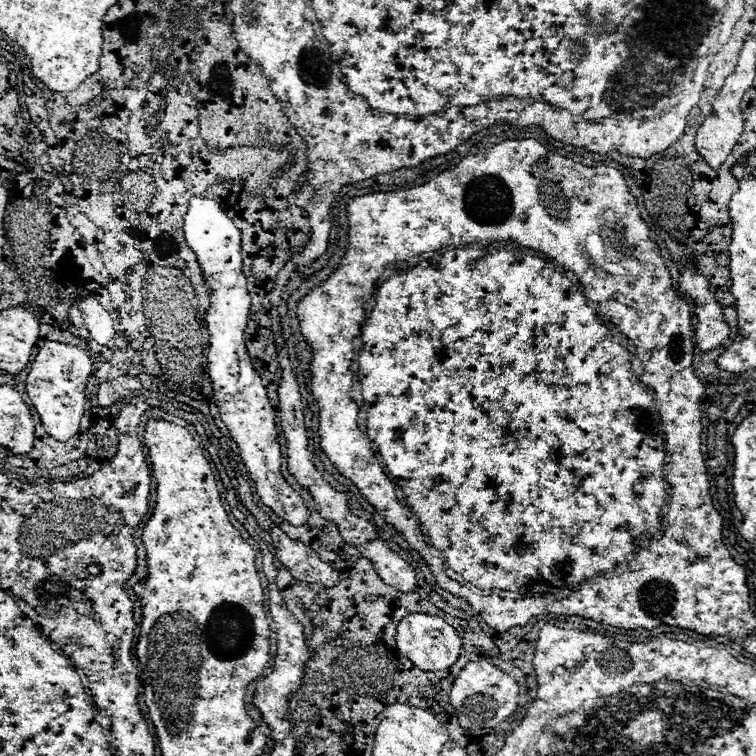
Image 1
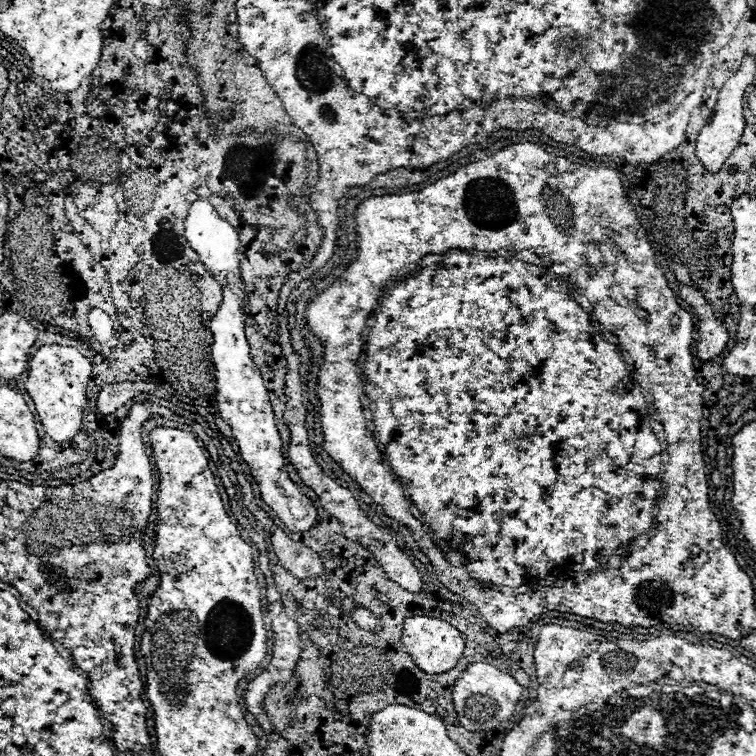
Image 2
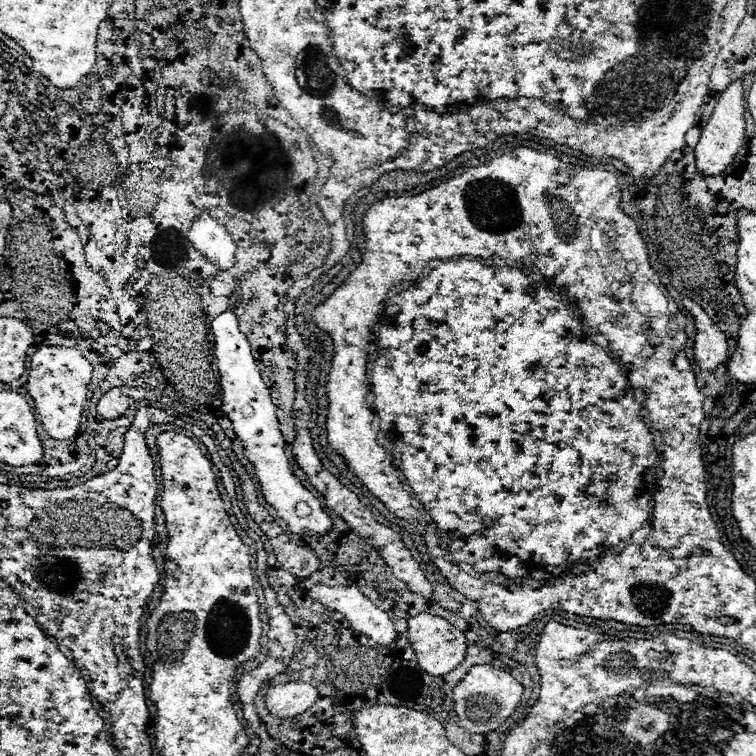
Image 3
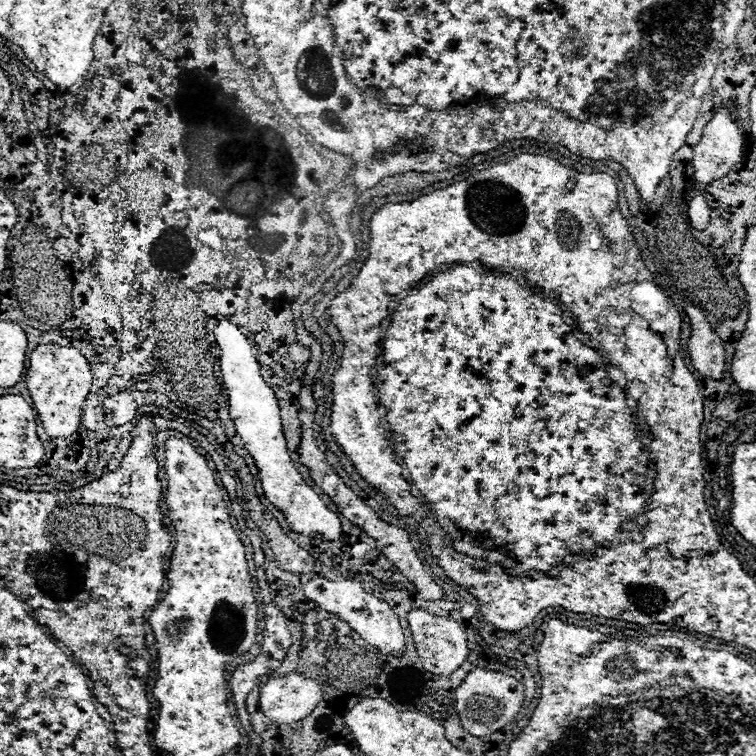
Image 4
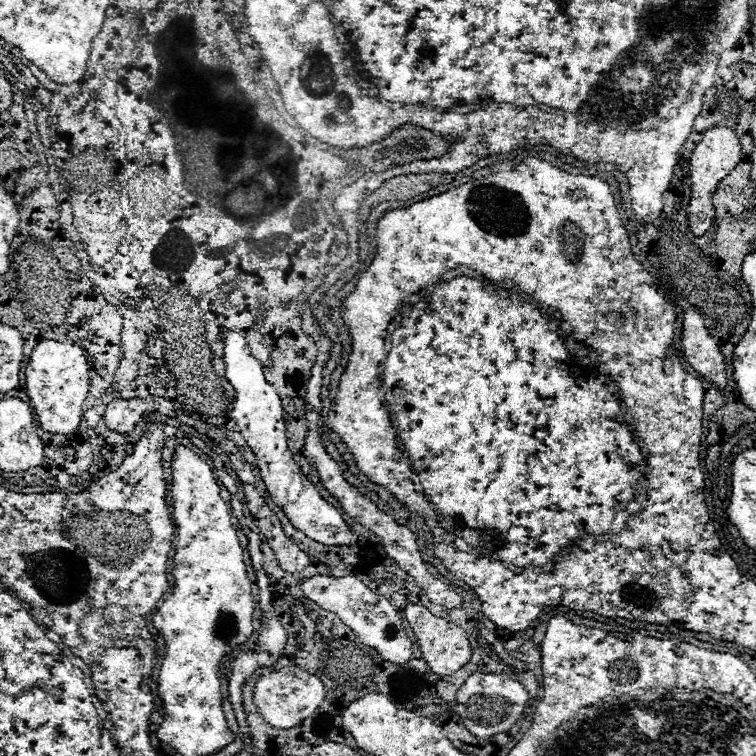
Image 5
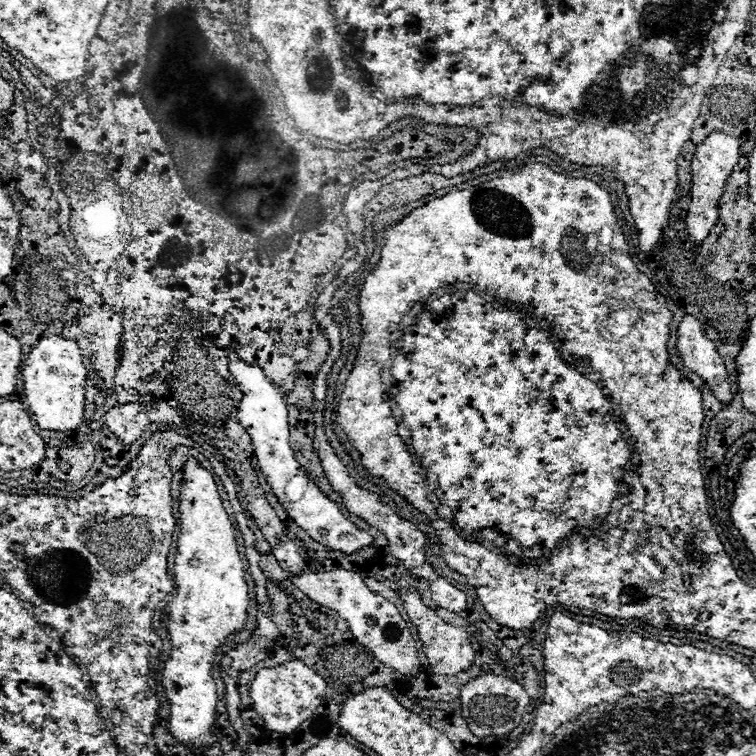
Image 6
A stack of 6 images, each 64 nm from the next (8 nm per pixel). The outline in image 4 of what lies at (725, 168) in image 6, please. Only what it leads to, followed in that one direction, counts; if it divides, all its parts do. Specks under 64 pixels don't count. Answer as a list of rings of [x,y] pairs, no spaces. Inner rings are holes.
[[[732,100],[726,108],[718,108],[714,118],[704,126],[704,134],[702,140],[694,146],[694,158],[692,158],[692,166],[694,166],[694,180],[704,186],[714,178],[726,176],[734,164],[740,162],[742,156],[742,146],[744,146],[744,134],[742,128],[738,124],[738,120],[732,116],[732,108],[736,108],[736,102]],[[696,188],[694,190],[694,198],[690,202],[690,208],[688,208],[688,218],[690,218],[690,224],[698,230],[704,230],[710,222],[710,208],[706,204],[706,200],[702,198],[702,190]]]

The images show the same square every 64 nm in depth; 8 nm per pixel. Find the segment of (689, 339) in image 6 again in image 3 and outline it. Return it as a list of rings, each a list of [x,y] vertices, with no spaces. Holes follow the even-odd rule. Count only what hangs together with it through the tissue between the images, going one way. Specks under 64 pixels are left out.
[[[684,298],[684,308],[694,316],[696,338],[694,338],[694,358],[702,370],[716,370],[728,358],[728,338],[712,322],[712,318],[694,300]]]

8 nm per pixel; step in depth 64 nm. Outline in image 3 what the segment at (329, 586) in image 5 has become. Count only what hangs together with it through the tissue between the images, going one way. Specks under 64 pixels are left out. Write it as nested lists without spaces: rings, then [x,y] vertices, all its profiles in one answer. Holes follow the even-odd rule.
[[[316,584],[310,594],[320,600],[324,606],[342,612],[354,630],[370,636],[374,642],[390,646],[396,640],[396,630],[388,614],[376,608],[368,598],[360,594],[358,588],[342,586],[324,586]]]

